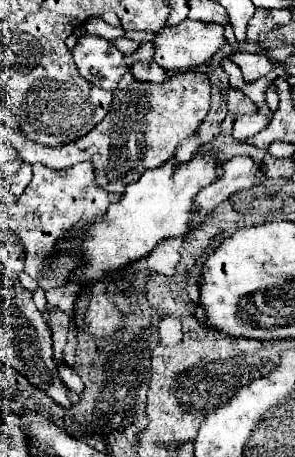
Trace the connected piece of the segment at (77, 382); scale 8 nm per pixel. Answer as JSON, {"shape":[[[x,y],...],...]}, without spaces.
{"shape":[[[57,364],[57,368],[59,368],[59,378],[69,388],[69,392],[71,394],[79,394],[83,384],[81,384],[81,378],[77,376],[77,372],[69,364]]]}

